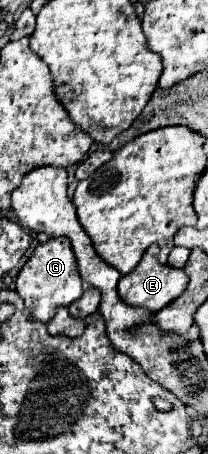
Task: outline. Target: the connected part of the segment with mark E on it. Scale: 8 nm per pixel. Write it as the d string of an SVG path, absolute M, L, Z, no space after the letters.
M152 246L144 252L140 264L130 272L130 274L124 274L118 282L118 294L120 298L126 302L126 304L132 304L132 306L142 306L142 308L150 308L154 312L158 312L160 308L168 306L170 302L174 302L188 286L188 276L184 270L176 270L168 264L160 264L158 262L158 252L160 248L158 246Z

